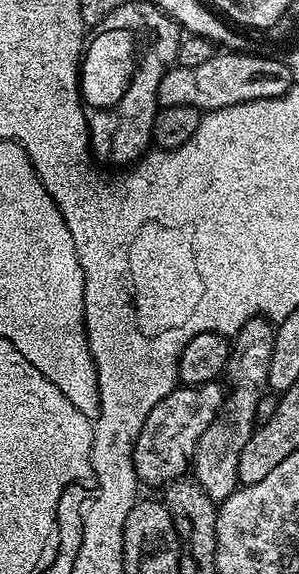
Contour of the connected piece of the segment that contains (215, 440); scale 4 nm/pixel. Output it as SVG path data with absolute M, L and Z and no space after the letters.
M254 316L249 318L247 324L243 324L241 331L235 335L227 367L230 383L228 382L226 400L221 405L217 419L210 424L207 432L203 432L203 436L199 436L197 449L193 452L192 477L214 503L224 502L227 495L238 489L239 452L243 452L243 444L247 444L247 440L253 435L255 408L259 398L267 394L274 333L274 327L268 318Z

